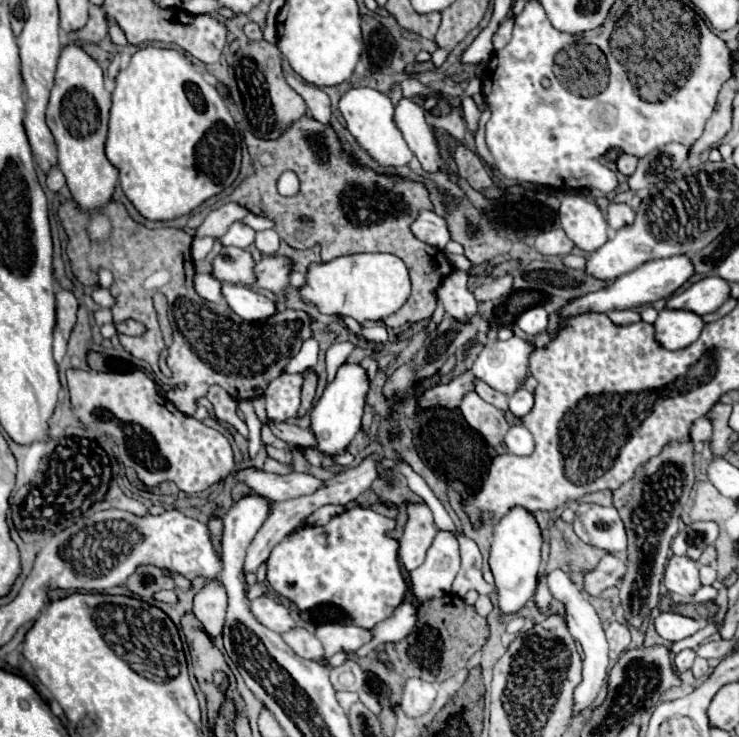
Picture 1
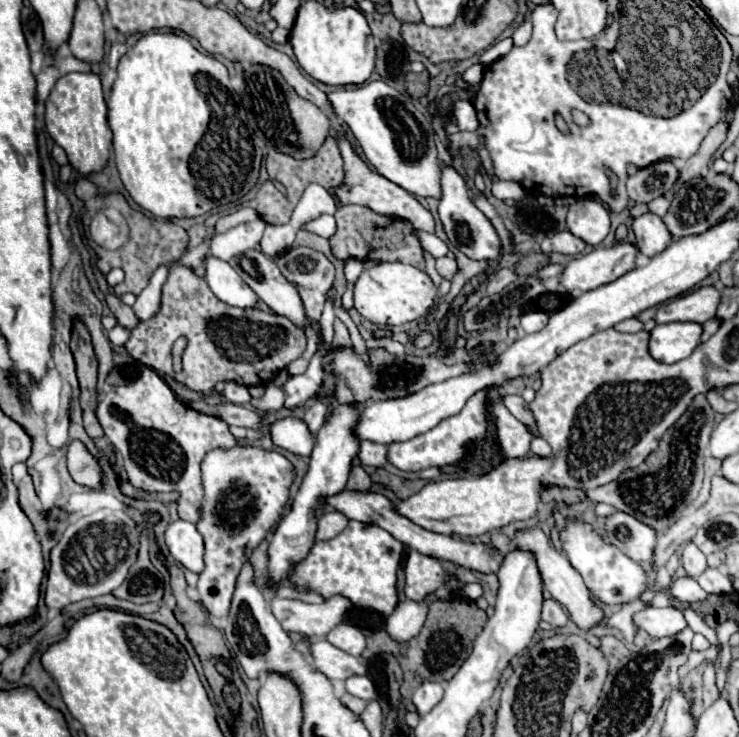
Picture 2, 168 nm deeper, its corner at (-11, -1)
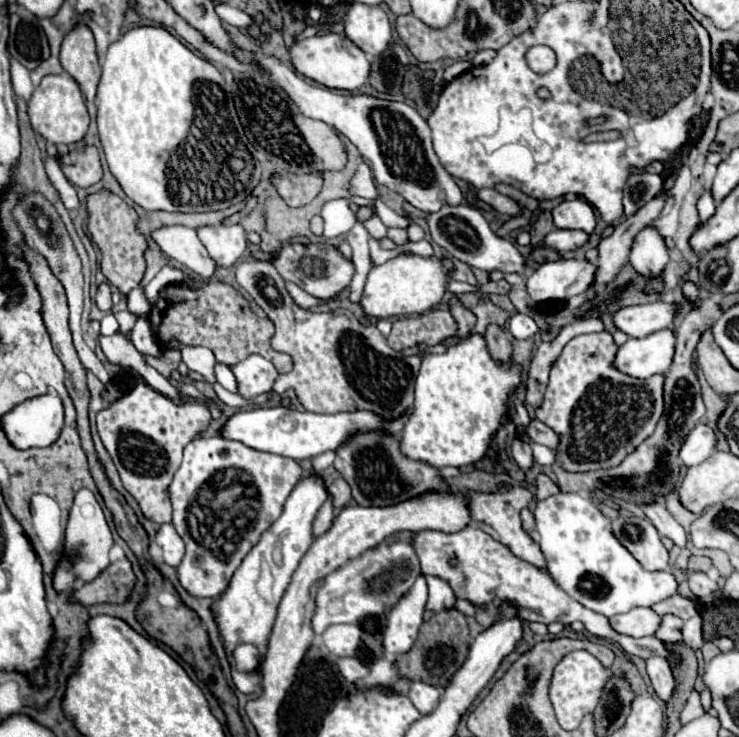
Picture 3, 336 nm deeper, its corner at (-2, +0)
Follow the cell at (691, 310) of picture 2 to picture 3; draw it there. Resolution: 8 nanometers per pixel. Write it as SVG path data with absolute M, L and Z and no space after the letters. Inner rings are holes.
M657 301L657 303L621 307L613 313L613 323L619 331L627 333L629 337L641 339L669 327L673 323L673 317L675 317L675 305Z

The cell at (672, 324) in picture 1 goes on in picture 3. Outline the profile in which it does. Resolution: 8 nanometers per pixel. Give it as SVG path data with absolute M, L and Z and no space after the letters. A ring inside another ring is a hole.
M661 329L651 337L627 339L619 345L613 367L635 379L647 379L651 375L661 375L669 369L675 351L675 333Z

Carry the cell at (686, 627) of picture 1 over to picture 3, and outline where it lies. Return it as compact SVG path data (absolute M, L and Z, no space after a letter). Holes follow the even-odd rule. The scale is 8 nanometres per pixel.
M635 607L629 613L621 613L609 619L609 625L615 633L619 635L629 635L629 637L645 637L645 635L655 635L659 629L661 617L653 609L645 607Z

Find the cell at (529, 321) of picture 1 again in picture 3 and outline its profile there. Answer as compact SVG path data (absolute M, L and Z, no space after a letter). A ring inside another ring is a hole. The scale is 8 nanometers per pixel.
M515 313L511 319L509 319L509 331L515 339L531 339L533 335L537 335L539 327L535 325L535 321L529 317L529 315L523 315L523 313Z

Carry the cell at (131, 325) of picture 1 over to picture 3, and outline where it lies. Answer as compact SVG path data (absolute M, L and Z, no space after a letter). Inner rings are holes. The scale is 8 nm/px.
M99 283L97 287L97 295L95 295L95 303L101 311L109 311L113 307L111 301L111 291L109 291L109 283Z

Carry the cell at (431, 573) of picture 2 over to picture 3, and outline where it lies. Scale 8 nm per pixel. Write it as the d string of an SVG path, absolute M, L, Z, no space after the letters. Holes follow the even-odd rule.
M421 575L409 593L395 605L395 609L387 617L387 627L383 633L383 653L385 655L401 655L407 653L417 637L423 609L427 603L427 585Z

